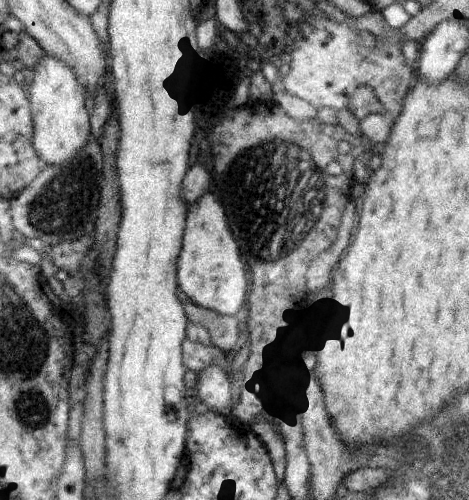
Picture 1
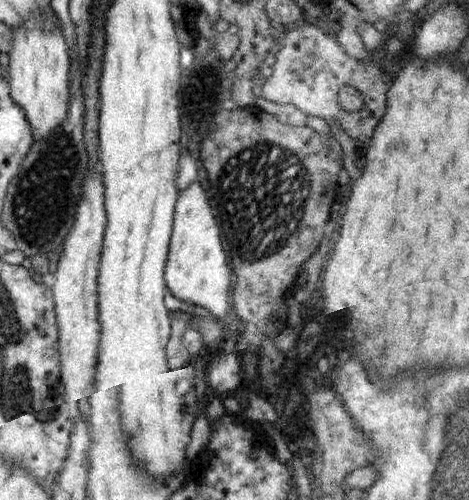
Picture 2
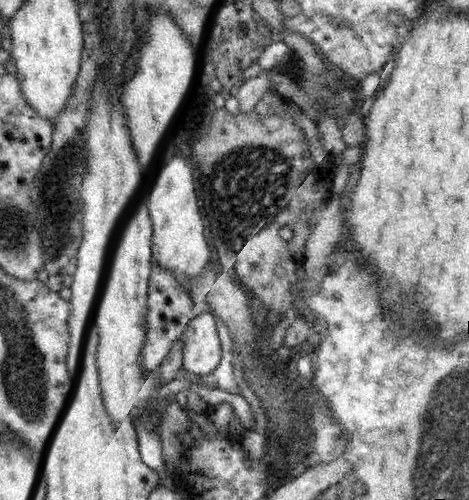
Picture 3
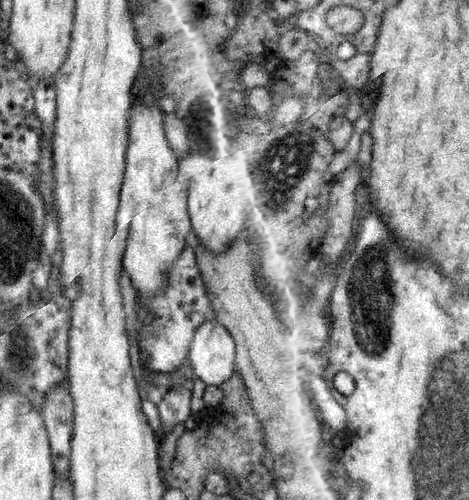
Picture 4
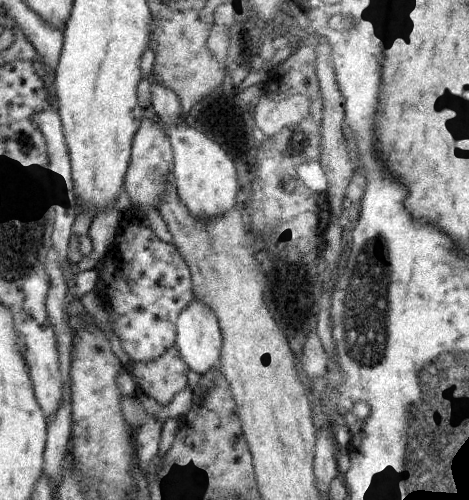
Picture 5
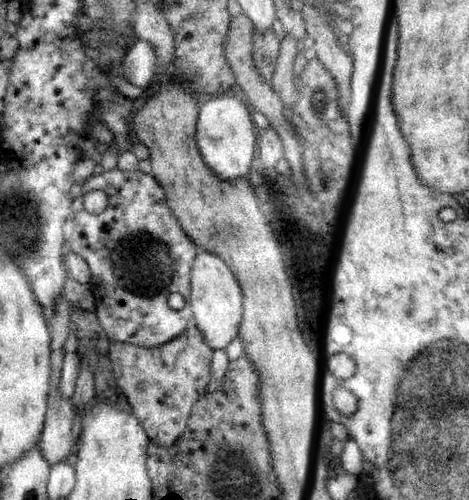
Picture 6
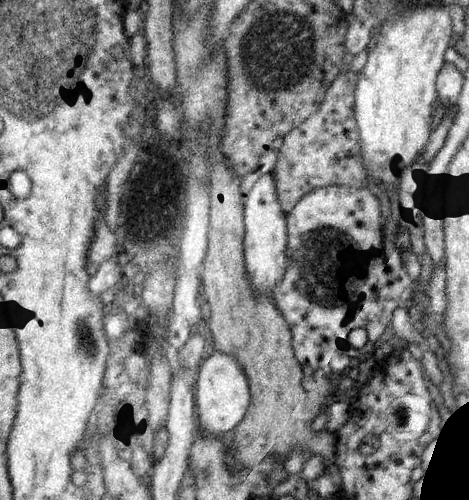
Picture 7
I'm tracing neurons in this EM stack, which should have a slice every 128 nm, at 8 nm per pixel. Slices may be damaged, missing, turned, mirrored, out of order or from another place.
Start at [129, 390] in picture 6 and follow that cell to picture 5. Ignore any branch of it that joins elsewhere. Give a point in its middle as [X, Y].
[164, 379]

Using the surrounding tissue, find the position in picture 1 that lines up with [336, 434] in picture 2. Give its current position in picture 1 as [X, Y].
[324, 437]

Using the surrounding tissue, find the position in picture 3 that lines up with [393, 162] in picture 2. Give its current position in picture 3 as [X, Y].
[404, 148]

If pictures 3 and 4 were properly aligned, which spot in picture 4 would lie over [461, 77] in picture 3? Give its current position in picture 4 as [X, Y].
[465, 76]

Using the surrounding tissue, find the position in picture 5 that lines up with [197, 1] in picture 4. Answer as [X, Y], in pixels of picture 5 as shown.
[207, 3]

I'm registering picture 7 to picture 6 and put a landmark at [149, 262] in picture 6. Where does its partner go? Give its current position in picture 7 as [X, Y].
[325, 269]

